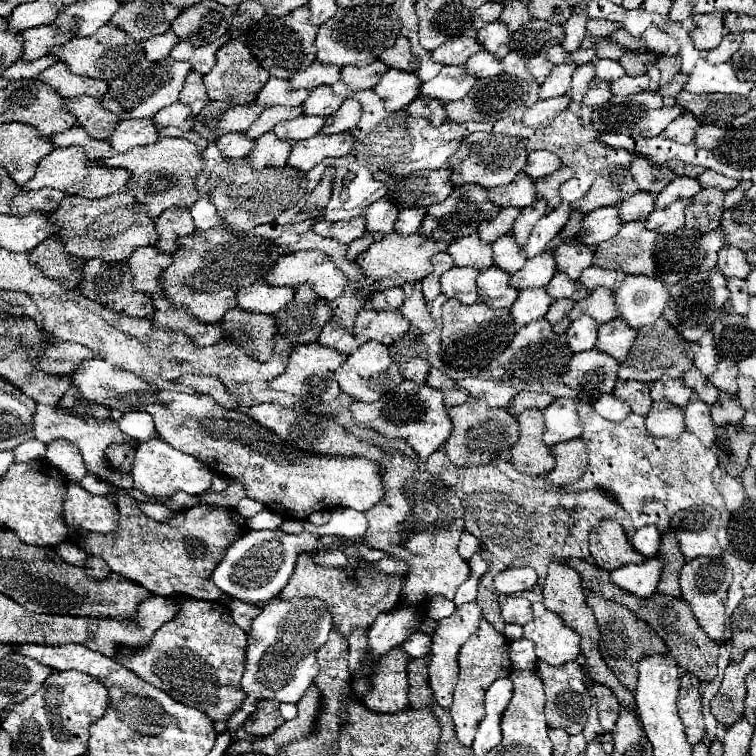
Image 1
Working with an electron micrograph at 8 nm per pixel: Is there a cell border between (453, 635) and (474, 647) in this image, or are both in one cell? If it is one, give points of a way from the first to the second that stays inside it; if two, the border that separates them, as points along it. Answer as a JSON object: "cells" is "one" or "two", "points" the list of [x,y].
{"cells":"two","points":[[449,708],[453,703],[455,686],[459,677],[458,653],[462,645],[478,630],[480,621],[483,618]]}

